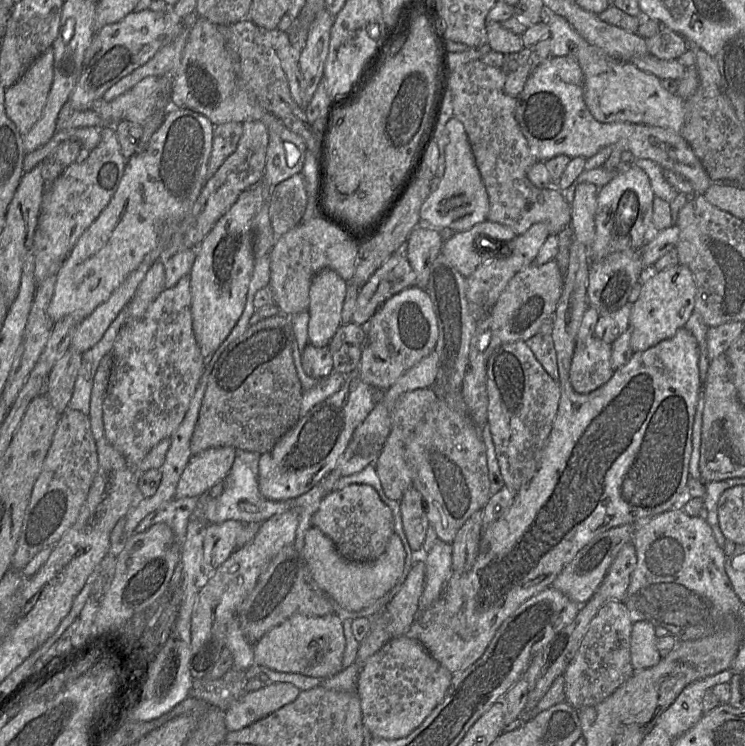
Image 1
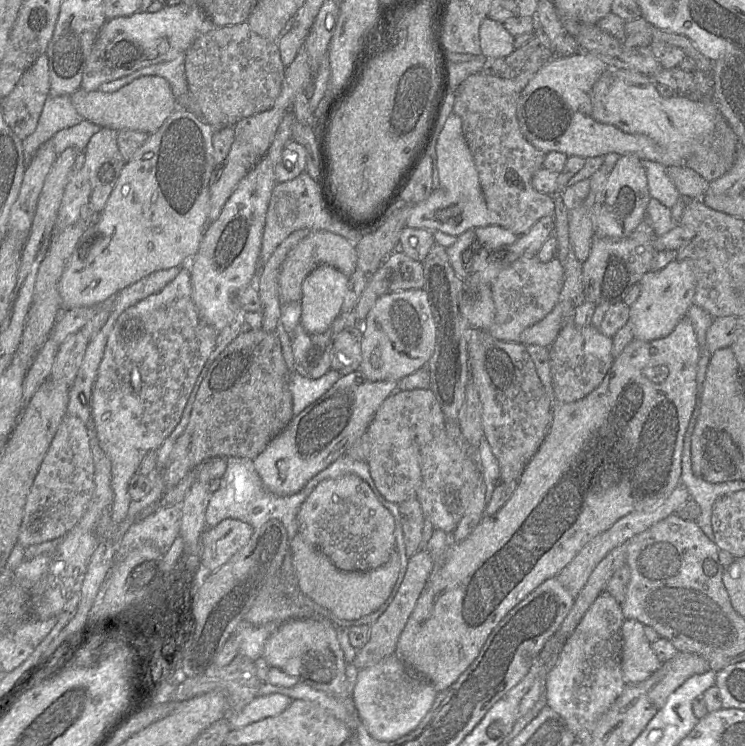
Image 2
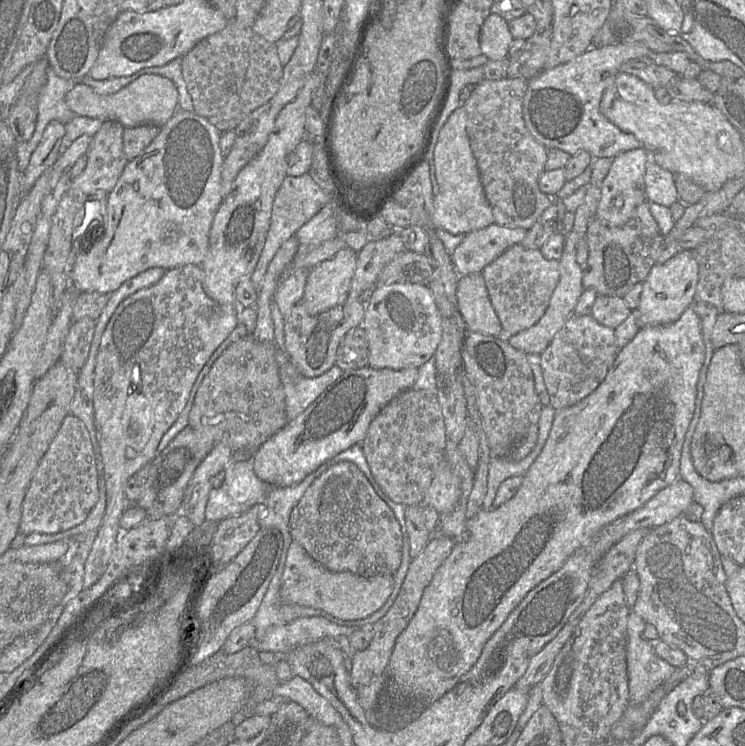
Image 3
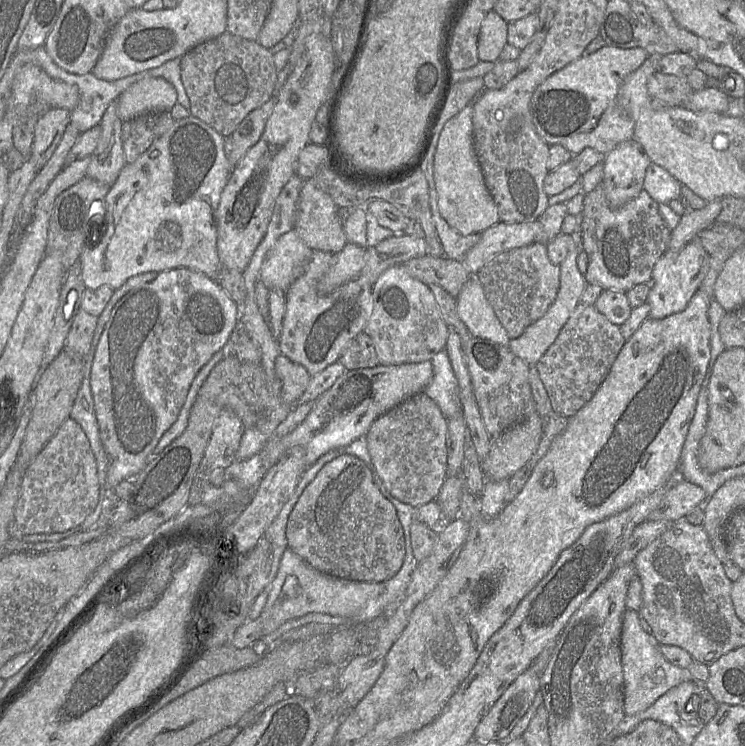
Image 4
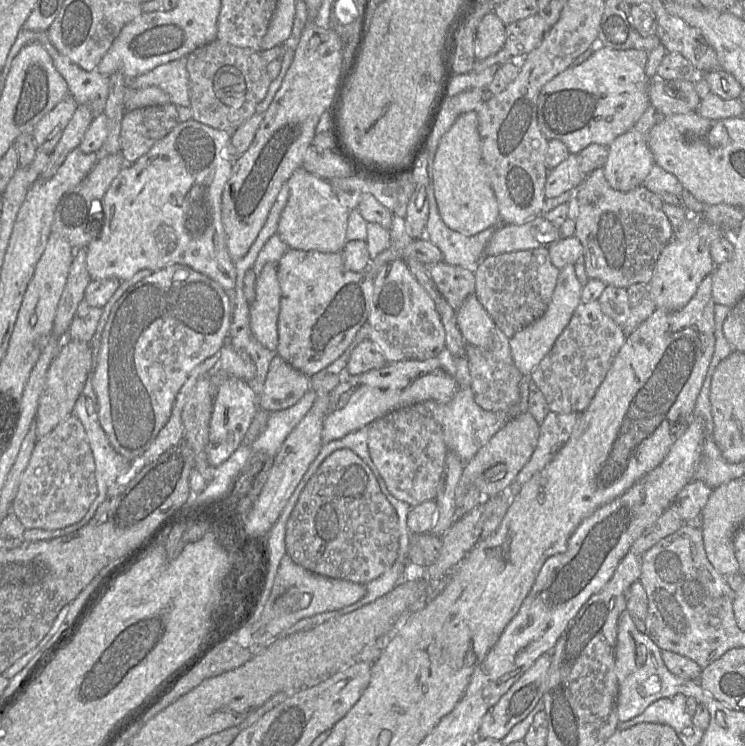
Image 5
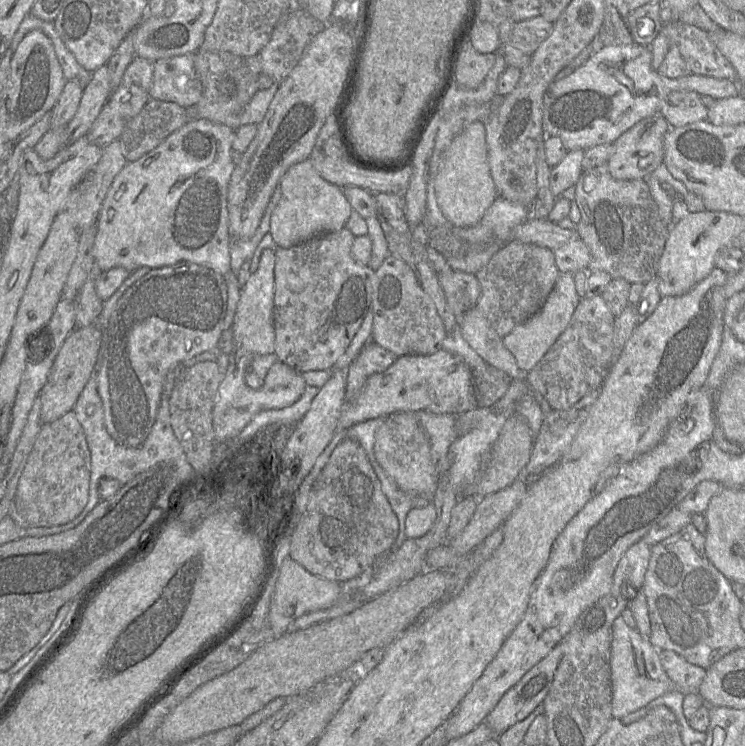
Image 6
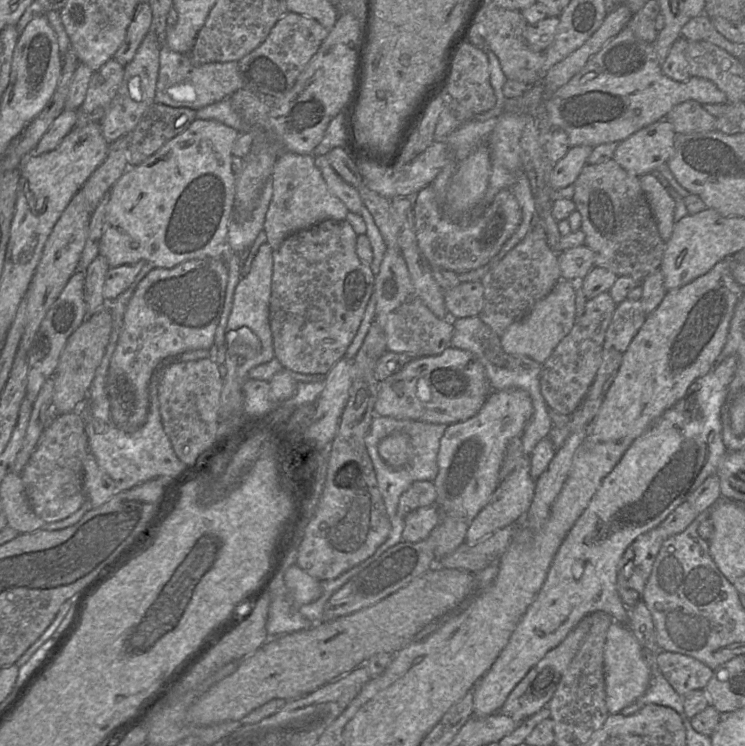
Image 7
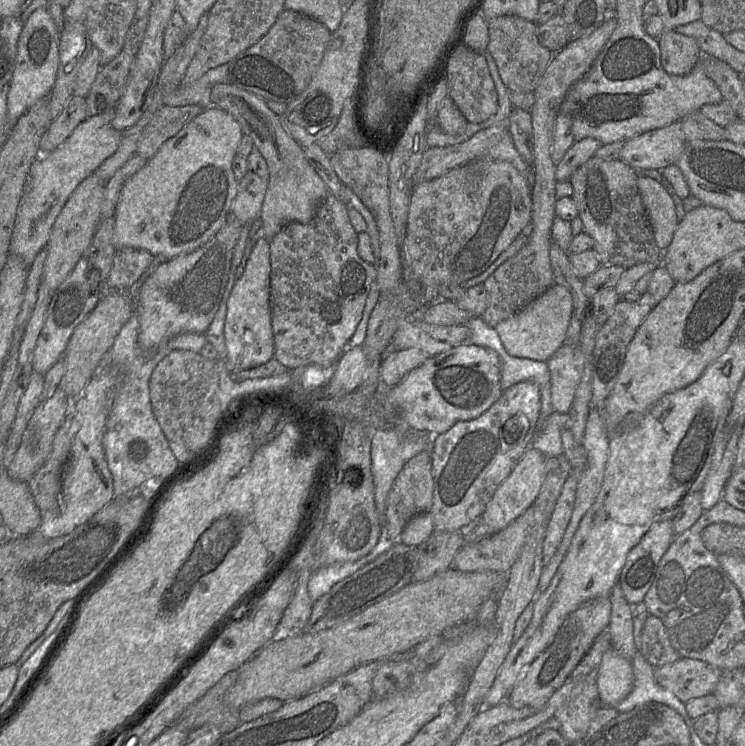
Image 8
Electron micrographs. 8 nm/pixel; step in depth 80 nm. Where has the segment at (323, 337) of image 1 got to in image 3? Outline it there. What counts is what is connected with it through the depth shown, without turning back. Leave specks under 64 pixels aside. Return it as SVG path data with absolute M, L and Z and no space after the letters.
M349 247L313 267L306 279L302 303L310 315L342 304L349 295L356 270L357 252Z

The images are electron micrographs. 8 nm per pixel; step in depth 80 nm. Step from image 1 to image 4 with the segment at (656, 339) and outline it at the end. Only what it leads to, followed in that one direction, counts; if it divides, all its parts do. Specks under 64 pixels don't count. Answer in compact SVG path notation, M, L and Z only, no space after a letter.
M697 238L679 251L666 251L653 268L650 291L646 301L650 306L649 317L662 319L683 311L699 289L708 269L708 262L709 254Z

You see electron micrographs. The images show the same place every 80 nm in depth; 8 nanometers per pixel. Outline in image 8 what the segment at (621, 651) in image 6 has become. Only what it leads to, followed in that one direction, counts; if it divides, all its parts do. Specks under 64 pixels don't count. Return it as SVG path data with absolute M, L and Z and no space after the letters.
M610 647L603 654L596 683L600 707L614 708L633 688L632 661Z

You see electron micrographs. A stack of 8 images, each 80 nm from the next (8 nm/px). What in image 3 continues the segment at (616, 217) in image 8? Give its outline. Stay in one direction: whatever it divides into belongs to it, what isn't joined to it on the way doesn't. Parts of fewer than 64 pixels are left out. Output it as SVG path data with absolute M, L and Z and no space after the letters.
M645 200L639 204L629 220L619 227L609 226L597 217L592 218L585 235L588 259L582 267L584 289L593 289L598 295L623 297L635 284L644 281L656 264L664 240L650 213L649 203Z

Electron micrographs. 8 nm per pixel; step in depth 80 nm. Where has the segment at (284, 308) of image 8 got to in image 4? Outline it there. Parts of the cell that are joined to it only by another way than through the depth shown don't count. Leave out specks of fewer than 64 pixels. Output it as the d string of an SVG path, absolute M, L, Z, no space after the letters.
M313 251L302 275L285 291L285 313L279 339L281 354L302 365L310 376L335 363L360 332L371 312L372 286L356 277L326 296L319 296L316 285L335 262L335 254Z

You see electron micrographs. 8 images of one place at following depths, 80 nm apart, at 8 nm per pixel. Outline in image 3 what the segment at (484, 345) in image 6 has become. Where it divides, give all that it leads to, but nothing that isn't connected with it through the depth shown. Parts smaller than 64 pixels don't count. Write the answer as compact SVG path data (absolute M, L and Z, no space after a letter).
M481 272L460 276L457 307L467 330L498 337L501 323L491 304Z

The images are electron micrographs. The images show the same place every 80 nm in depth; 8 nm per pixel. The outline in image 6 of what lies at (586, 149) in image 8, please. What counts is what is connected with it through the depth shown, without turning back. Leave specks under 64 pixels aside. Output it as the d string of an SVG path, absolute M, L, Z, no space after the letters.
M585 150L568 151L556 166L551 167L549 186L555 197L574 186L582 173L582 159Z

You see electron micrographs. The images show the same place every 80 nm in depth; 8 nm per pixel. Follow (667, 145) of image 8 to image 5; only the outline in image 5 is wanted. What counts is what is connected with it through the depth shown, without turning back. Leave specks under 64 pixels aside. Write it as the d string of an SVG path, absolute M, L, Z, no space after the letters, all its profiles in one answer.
M650 105L632 128L619 135L610 144L603 170L606 181L613 189L627 192L643 184L644 179L655 165L652 152L648 145L649 133L664 118L665 116L661 112L653 105Z

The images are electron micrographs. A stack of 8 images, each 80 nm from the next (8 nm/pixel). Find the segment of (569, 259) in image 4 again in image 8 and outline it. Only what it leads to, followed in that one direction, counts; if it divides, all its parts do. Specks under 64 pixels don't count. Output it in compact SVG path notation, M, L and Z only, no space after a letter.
M553 284L527 307L501 321L494 329L510 356L547 362L563 344L572 312L571 293L564 286Z

